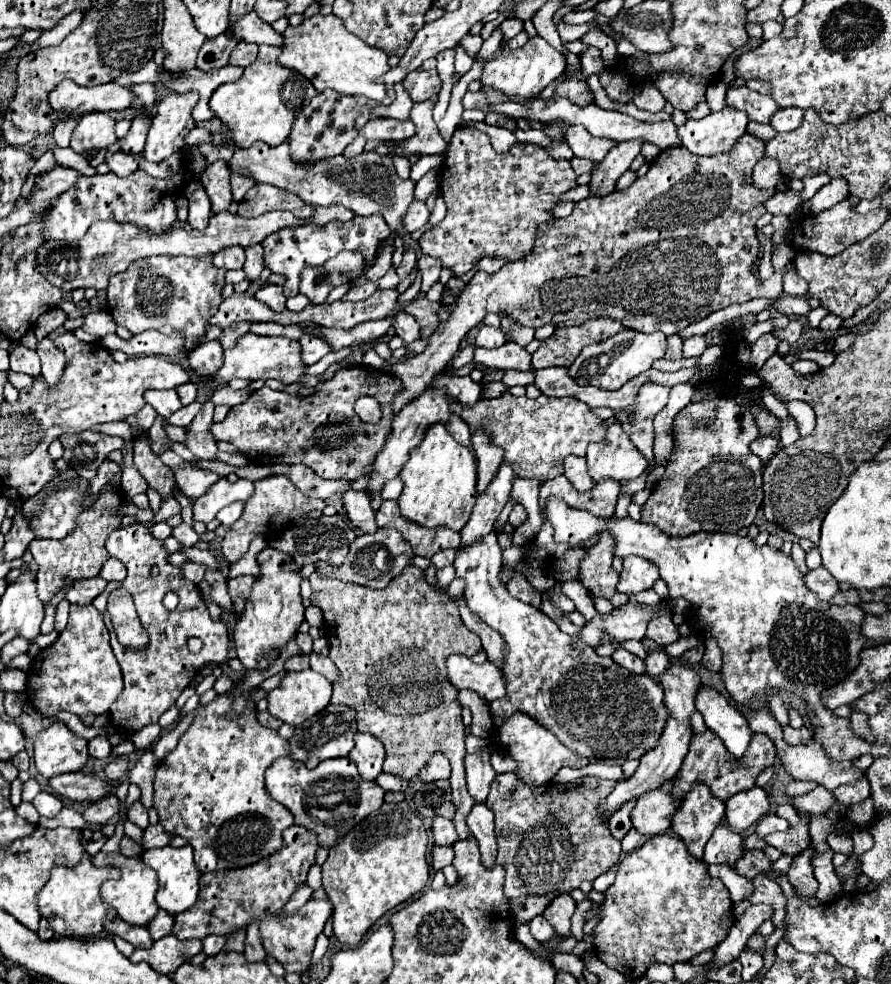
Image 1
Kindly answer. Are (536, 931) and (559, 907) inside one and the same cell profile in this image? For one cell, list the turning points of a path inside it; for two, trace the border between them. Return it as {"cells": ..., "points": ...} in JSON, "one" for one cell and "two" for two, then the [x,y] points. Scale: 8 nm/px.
{"cells":"two","points":[[544,914],[545,919],[551,924],[551,927],[553,927],[553,929],[555,930],[557,938]]}

